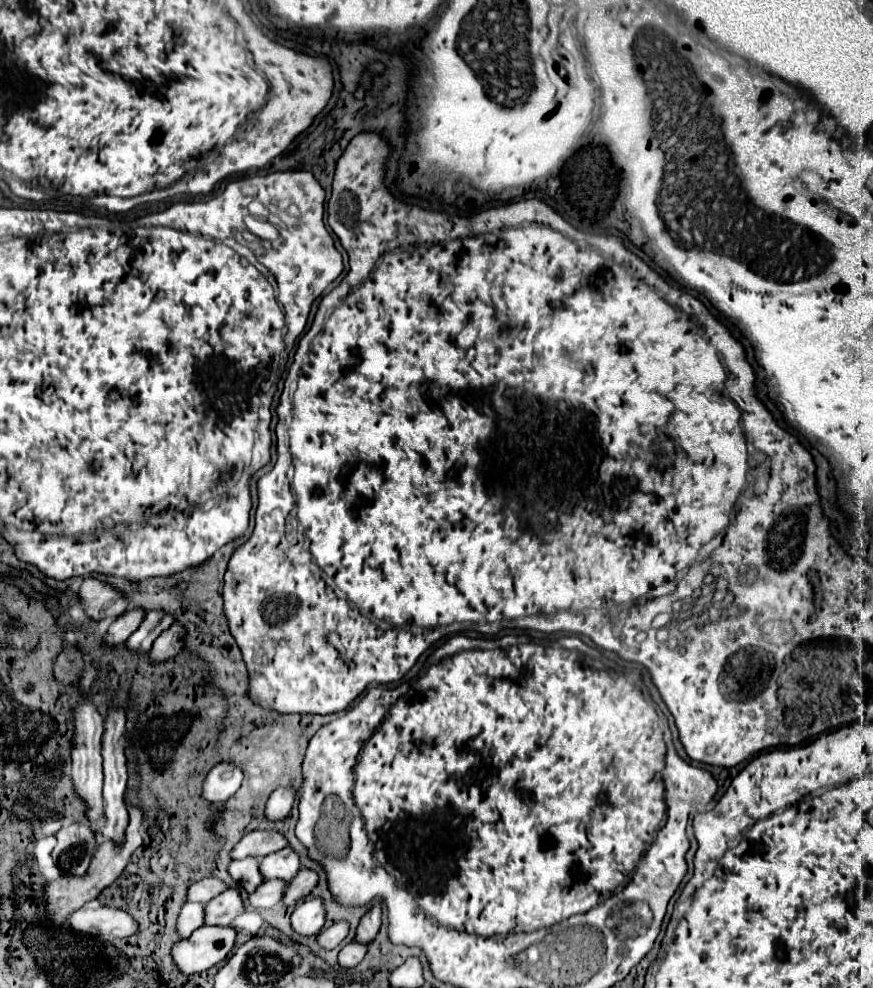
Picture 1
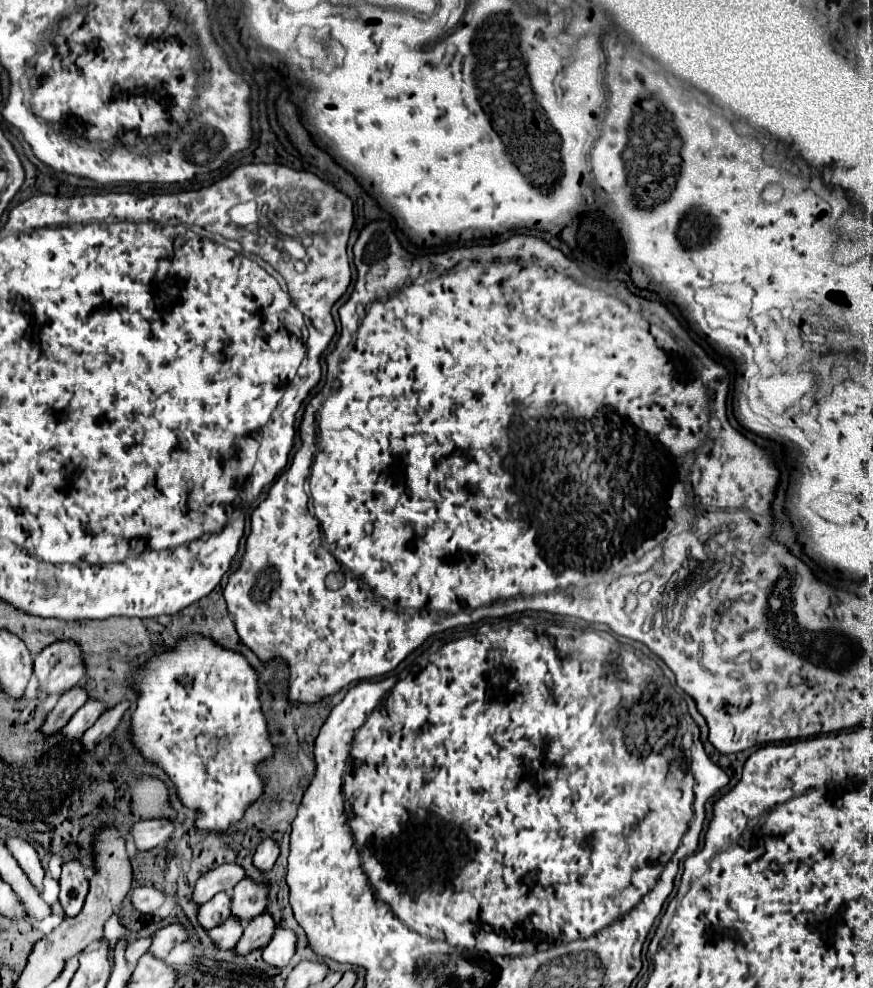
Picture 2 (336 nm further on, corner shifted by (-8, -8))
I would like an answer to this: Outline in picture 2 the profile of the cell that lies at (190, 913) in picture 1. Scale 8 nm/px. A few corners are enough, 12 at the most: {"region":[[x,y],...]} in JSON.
{"region":[[139,938],[125,950],[125,960],[135,966],[149,950],[151,938]]}

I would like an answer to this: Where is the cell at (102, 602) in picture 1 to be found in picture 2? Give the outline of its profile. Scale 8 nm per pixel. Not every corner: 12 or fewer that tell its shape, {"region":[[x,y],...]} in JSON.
{"region":[[63,640],[35,658],[39,692],[61,696],[79,684],[79,648]]}

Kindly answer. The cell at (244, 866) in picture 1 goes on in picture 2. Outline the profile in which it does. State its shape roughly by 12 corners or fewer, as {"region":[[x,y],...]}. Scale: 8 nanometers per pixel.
{"region":[[225,892],[199,906],[197,922],[209,928],[231,914],[231,898]]}

